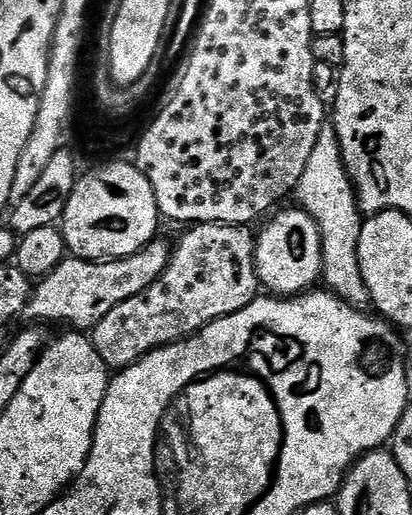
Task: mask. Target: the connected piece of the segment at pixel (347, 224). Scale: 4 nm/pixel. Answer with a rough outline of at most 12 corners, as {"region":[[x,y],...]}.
{"region":[[331,123],[294,200],[324,240],[323,283],[369,303],[358,238],[364,220]]}

